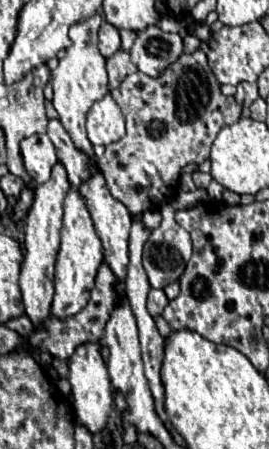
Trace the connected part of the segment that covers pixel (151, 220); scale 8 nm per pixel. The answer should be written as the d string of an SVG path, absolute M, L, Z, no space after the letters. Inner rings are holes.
M145 211L145 213L143 213L139 219L143 221L145 229L153 231L153 229L155 229L155 227L161 223L161 213L159 213L159 211Z

